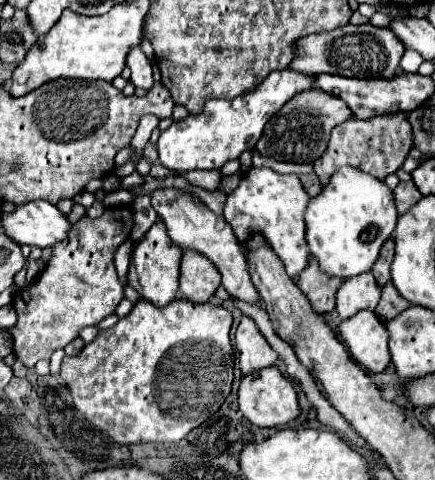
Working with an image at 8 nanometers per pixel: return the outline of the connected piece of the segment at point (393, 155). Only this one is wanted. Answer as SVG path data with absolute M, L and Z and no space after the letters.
M405 113L379 115L379 117L371 117L371 119L351 117L349 121L337 125L337 129L333 129L325 155L321 155L313 163L313 169L319 175L321 185L327 185L329 177L335 173L335 169L339 169L343 165L357 167L383 181L389 173L395 173L403 165L411 147L413 147L413 135L411 135L411 125L409 125Z

